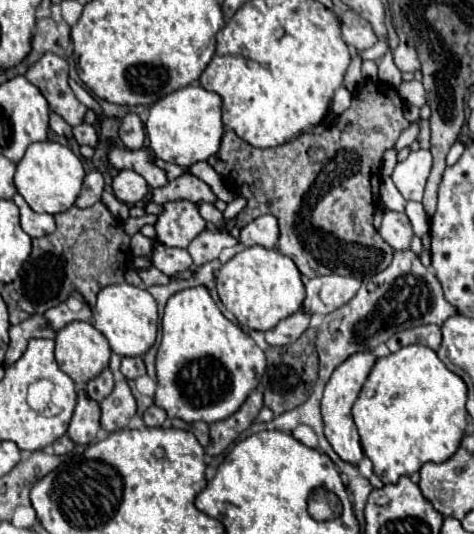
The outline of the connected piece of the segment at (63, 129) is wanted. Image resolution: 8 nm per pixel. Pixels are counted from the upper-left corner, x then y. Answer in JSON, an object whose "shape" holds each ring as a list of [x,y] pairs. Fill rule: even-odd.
{"shape":[[[51,114],[51,120],[49,120],[49,126],[51,130],[57,134],[57,136],[65,136],[65,138],[73,138],[73,132],[71,132],[71,126],[59,116],[59,114]]]}

